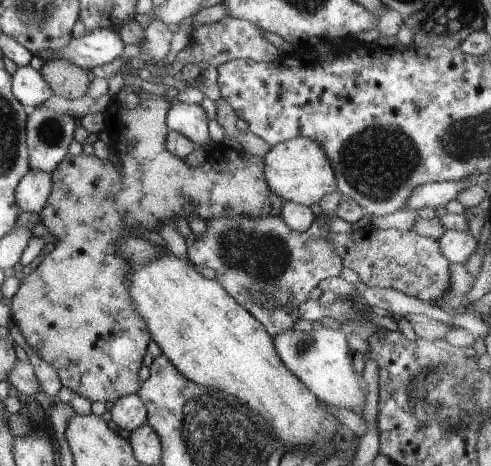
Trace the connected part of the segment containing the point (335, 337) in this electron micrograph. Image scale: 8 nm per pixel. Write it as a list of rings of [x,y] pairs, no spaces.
[[[318,327],[311,331],[296,331],[288,329],[272,337],[274,349],[280,360],[306,389],[320,402],[334,407],[342,407],[353,413],[362,413],[366,399],[366,385],[362,373],[354,369],[347,343],[347,332],[344,327],[326,329]]]

